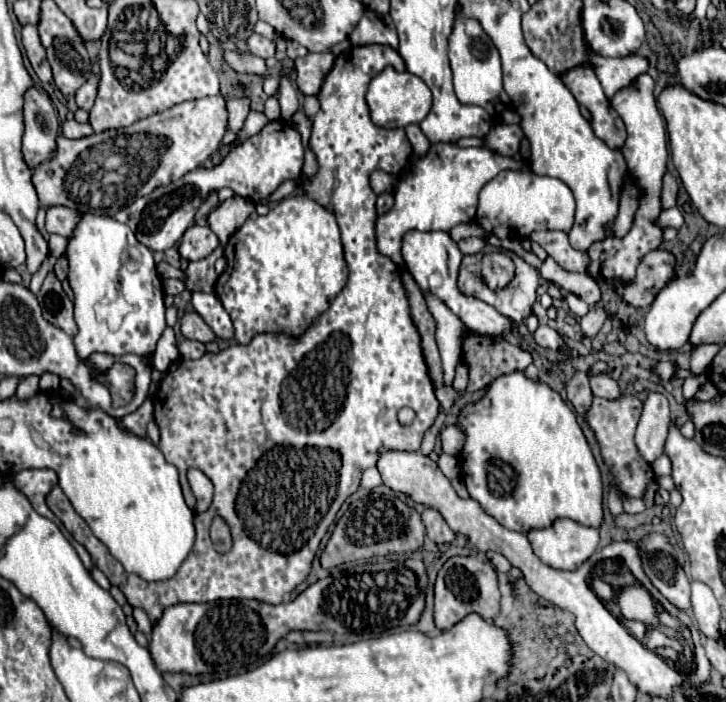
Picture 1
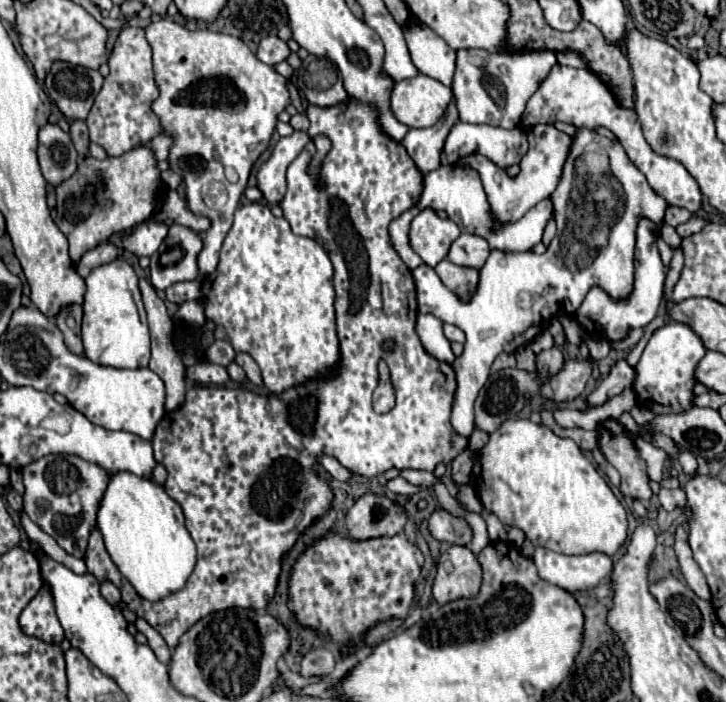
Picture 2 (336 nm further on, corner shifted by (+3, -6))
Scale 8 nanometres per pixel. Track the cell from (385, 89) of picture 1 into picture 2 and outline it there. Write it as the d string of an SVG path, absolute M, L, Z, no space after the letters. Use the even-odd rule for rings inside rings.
M418 73L412 79L398 81L390 95L394 117L406 127L432 127L452 97L452 89L440 81Z

